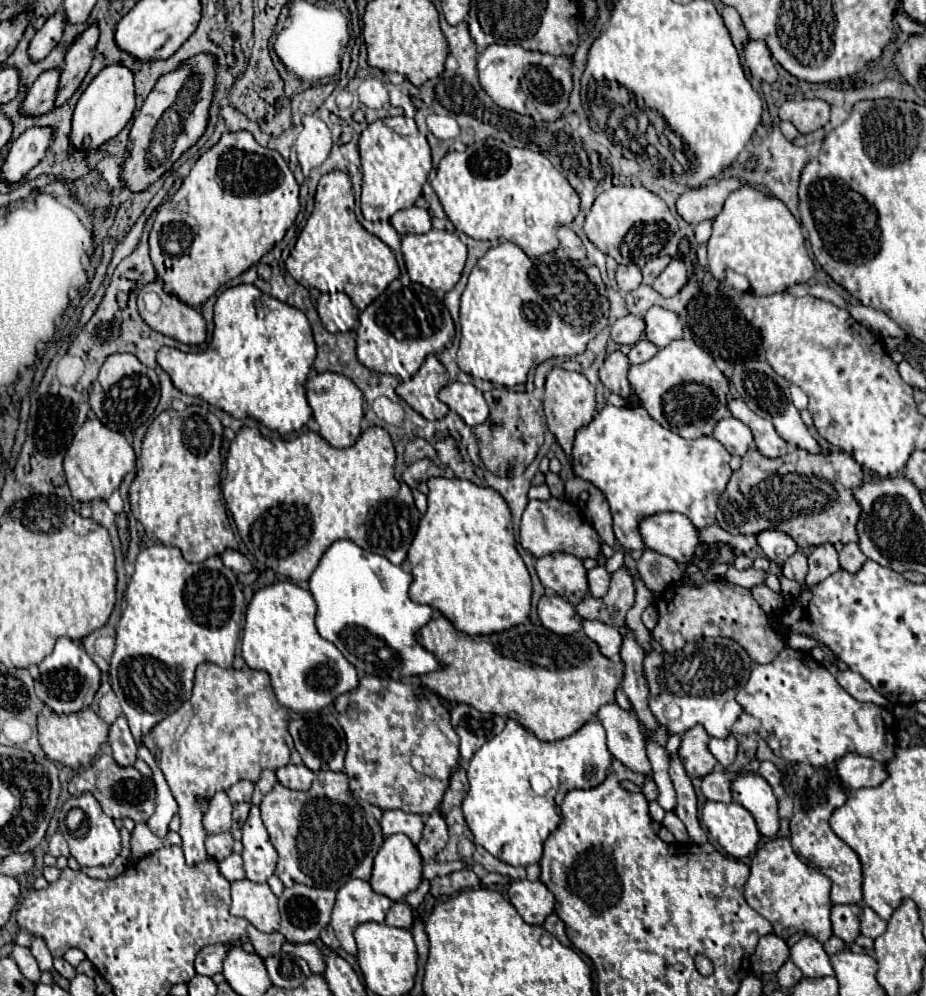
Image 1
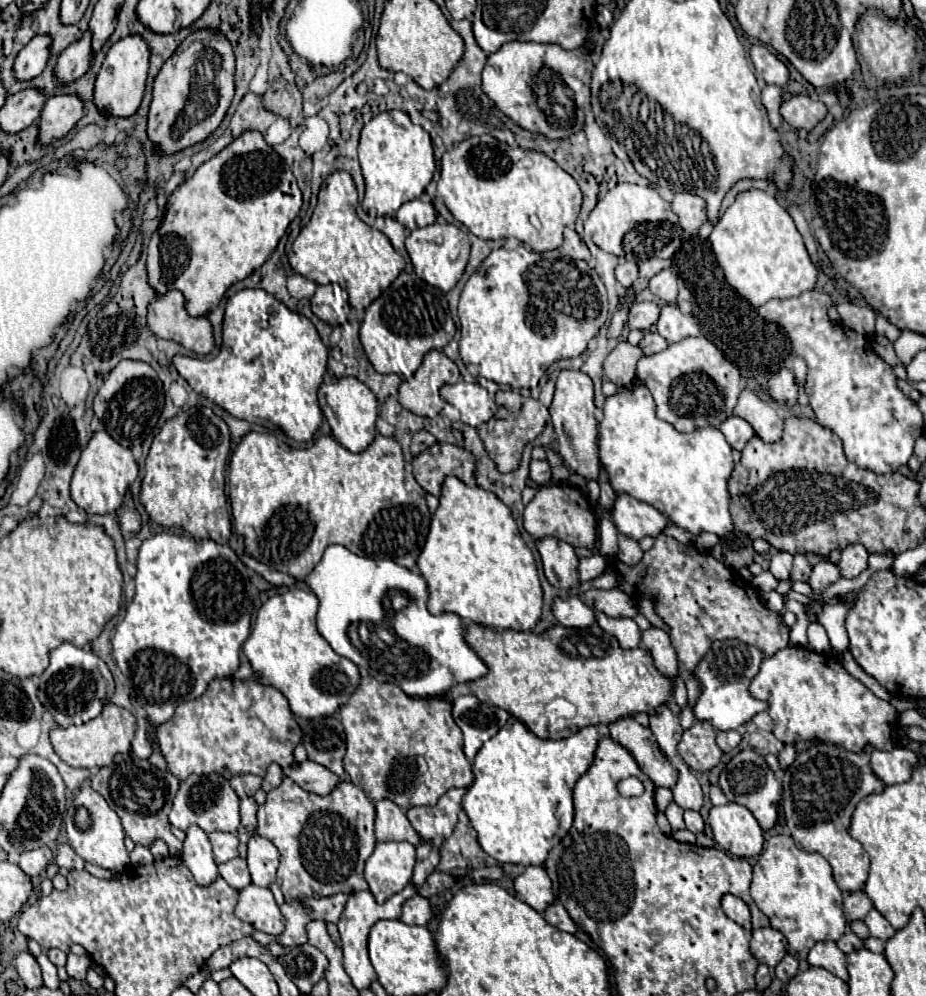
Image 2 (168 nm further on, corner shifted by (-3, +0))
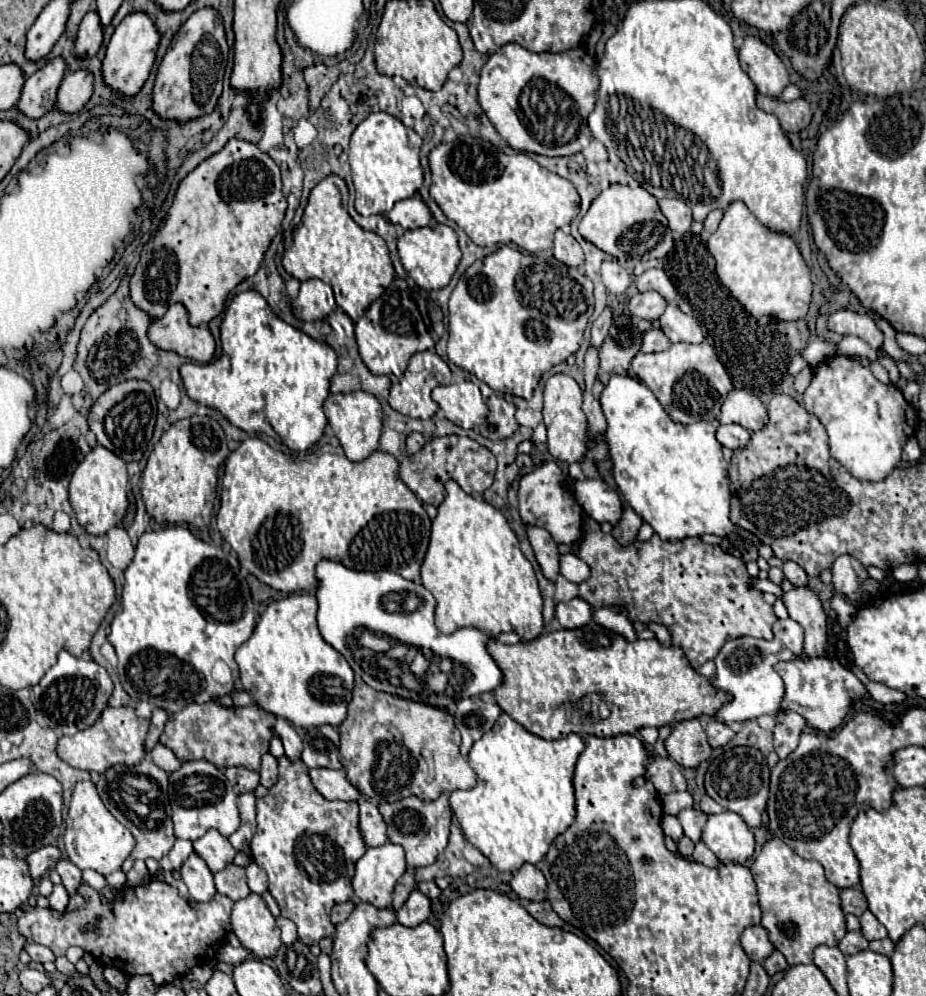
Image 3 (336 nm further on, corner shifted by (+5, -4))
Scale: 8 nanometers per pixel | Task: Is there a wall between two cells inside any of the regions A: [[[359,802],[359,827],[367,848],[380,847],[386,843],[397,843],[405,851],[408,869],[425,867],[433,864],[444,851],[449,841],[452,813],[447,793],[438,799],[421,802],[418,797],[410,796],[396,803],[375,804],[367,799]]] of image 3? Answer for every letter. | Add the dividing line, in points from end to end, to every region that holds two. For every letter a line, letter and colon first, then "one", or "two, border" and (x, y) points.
A: two, border (377, 804), (377, 809), (383, 817), (386, 826), (386, 837), (389, 841)

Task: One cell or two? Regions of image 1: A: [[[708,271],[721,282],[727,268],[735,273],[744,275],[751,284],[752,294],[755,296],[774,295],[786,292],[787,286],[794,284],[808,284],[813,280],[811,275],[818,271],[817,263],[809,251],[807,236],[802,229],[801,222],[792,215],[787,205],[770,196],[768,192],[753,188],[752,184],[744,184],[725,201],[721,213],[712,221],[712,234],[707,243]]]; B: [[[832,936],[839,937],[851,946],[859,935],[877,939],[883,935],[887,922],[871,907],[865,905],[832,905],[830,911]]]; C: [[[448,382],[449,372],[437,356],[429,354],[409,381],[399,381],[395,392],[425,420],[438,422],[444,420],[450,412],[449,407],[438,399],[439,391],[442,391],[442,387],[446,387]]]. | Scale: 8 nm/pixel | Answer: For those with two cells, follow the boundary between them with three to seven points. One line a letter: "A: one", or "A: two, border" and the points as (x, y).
A: one
B: two, border (861, 905), (861, 914), (859, 916), (860, 933)
C: one

